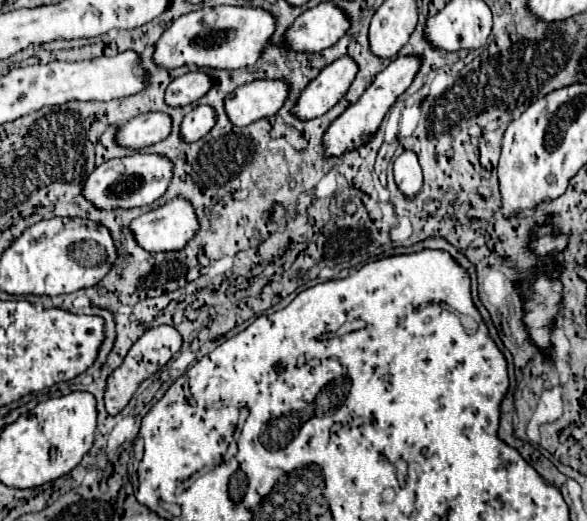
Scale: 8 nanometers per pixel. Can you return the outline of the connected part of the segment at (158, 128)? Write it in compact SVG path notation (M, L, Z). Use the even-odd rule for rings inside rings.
M143 113L119 129L117 143L123 147L143 149L163 141L171 133L171 125L171 115L167 113Z

